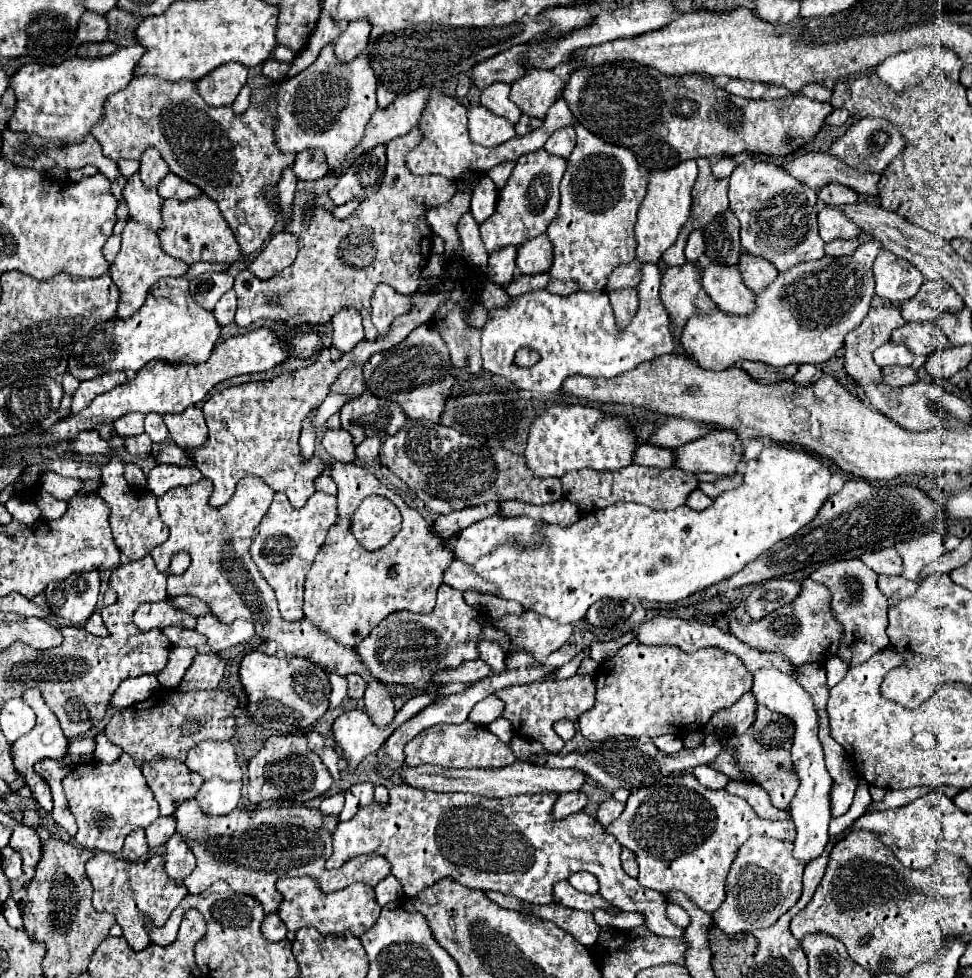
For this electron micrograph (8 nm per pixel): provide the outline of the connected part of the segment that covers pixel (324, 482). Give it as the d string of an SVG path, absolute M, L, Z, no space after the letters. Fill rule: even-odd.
M322 475L322 477L316 479L316 491L324 491L324 493L330 493L330 495L336 495L336 483L328 475Z

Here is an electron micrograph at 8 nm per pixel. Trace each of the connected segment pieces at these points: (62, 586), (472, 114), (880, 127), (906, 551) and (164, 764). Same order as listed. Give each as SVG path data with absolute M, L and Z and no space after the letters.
M80 571L64 581L52 581L46 587L46 601L52 613L74 625L84 625L94 613L100 593L98 571Z
M472 107L468 111L468 119L470 119L468 121L470 139L478 145L498 147L516 135L514 123L494 115L486 107Z
M872 117L872 119L856 121L838 141L832 143L830 153L836 155L838 159L842 159L844 163L848 163L854 169L882 173L890 165L890 161L894 157L898 157L900 151L904 151L904 145L906 145L906 141L904 141L902 133L892 123L888 123L886 119Z
M934 531L920 539L910 539L904 545L896 545L896 551L904 561L904 577L918 581L920 571L944 553L944 539L940 531Z
M156 759L142 763L142 773L158 801L160 815L172 815L176 807L192 797L196 797L202 777L192 773L182 761L176 759Z

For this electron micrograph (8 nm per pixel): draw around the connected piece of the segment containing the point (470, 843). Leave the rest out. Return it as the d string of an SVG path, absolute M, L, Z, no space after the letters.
M406 783L394 785L390 789L390 799L386 805L372 801L362 807L350 821L338 825L334 833L334 853L328 859L328 869L344 865L354 855L362 853L378 853L384 855L392 863L392 875L402 883L404 893L414 897L416 893L428 889L436 881L444 877L452 877L454 881L480 891L500 891L506 895L514 895L524 903L548 905L554 901L552 887L556 881L568 879L578 871L588 871L598 879L600 895L614 903L620 911L640 913L648 929L660 937L682 937L684 929L676 927L666 917L666 901L662 893L654 889L644 889L636 879L628 877L620 867L620 851L618 841L598 825L598 821L584 811L572 813L566 819L552 817L552 805L556 803L558 793L526 793L512 795L506 799L472 795L472 793L436 793L428 789L414 789Z

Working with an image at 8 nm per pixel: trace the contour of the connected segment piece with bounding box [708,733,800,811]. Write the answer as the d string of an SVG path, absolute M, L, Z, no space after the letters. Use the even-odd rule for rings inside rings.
M744 733L744 735L732 735L732 737L724 737L722 739L722 751L716 757L716 761L708 763L712 769L716 769L718 773L724 773L728 779L732 781L742 781L742 783L754 783L758 787L762 787L768 797L770 803L782 811L788 811L788 805L798 789L798 775L792 773L792 761L790 761L790 753L784 749L764 749L760 743L756 743L752 739L752 735Z

